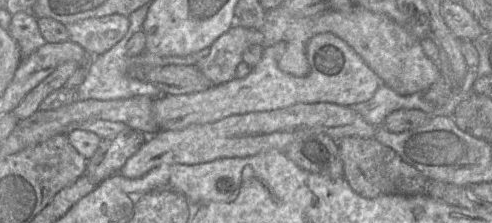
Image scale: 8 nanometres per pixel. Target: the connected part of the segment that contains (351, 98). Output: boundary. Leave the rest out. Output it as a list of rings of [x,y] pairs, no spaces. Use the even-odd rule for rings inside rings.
[[[318,33],[307,41],[308,72],[304,76],[296,77],[279,69],[278,59],[285,49],[286,44],[282,41],[264,47],[262,59],[244,78],[234,78],[201,92],[165,94],[154,98],[153,113],[159,130],[182,130],[230,115],[275,110],[297,103],[326,102],[349,106],[370,99],[381,83],[362,58],[332,33]]]

